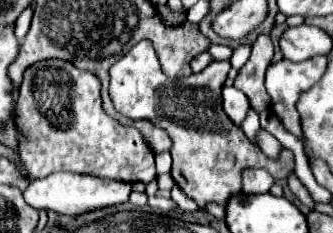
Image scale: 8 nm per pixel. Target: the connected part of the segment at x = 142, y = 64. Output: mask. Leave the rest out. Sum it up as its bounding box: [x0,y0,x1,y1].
[109,40,294,204]

